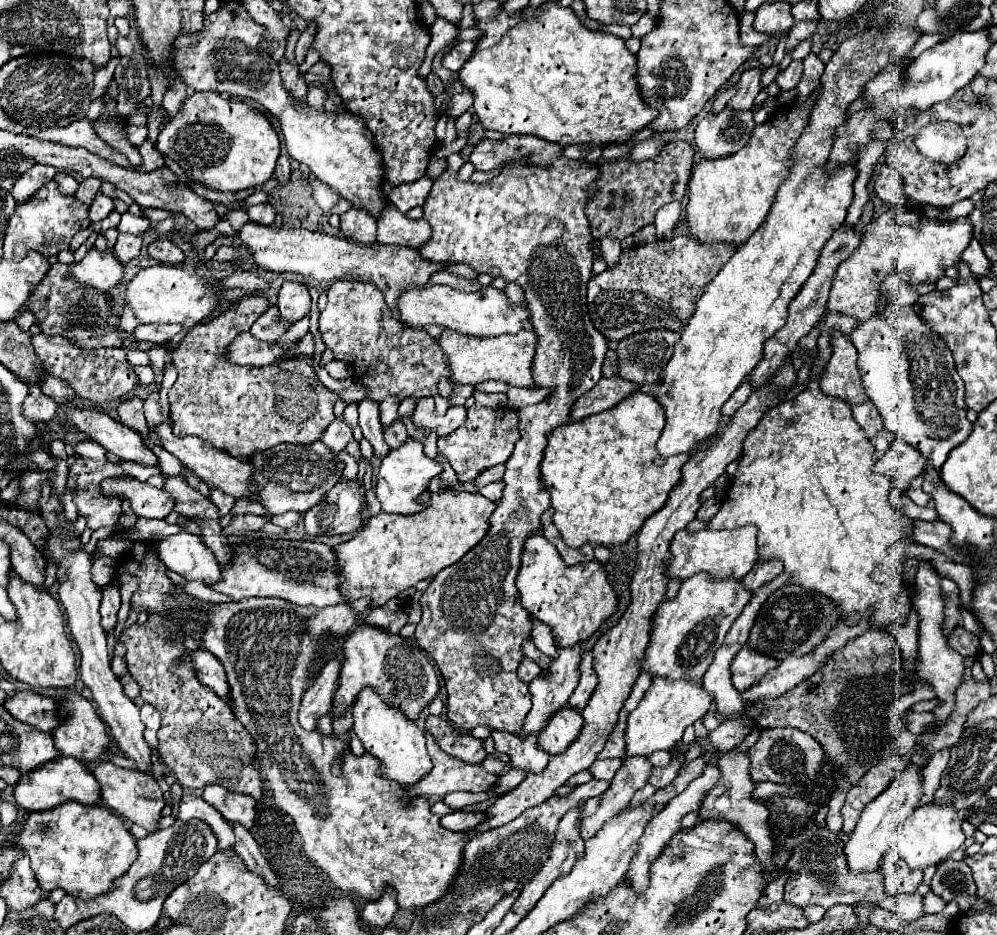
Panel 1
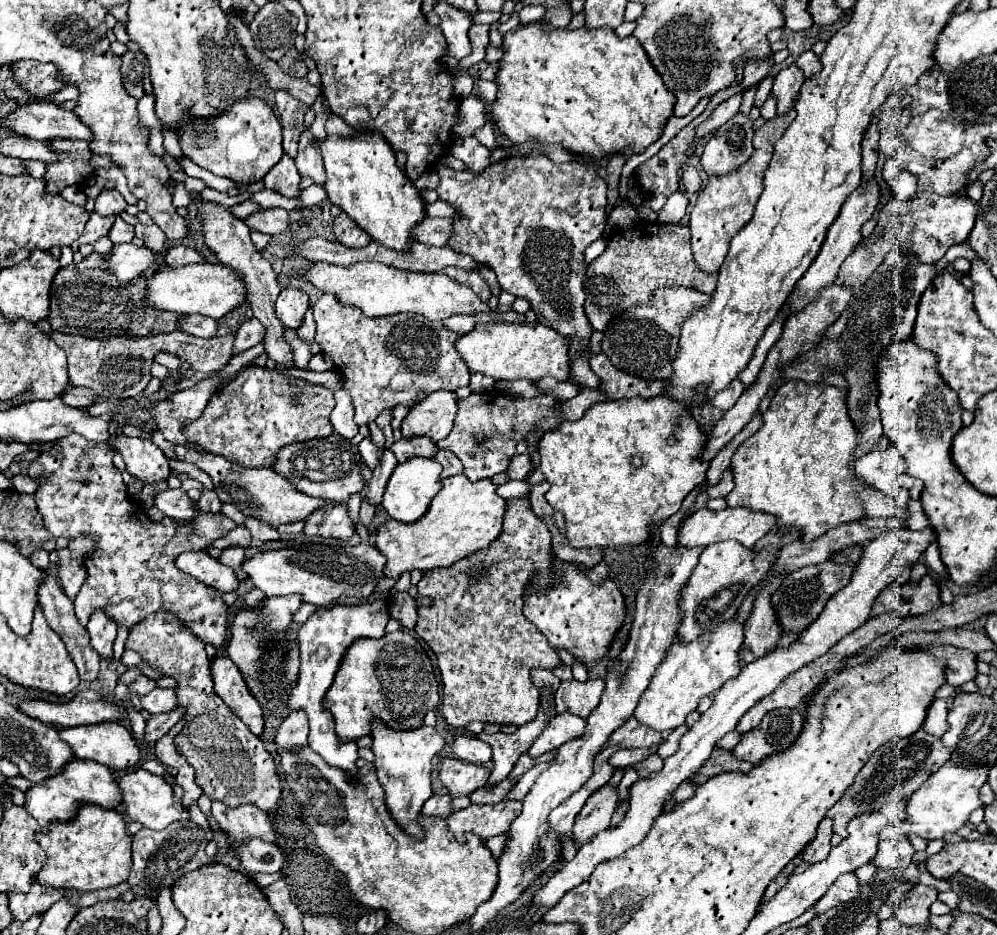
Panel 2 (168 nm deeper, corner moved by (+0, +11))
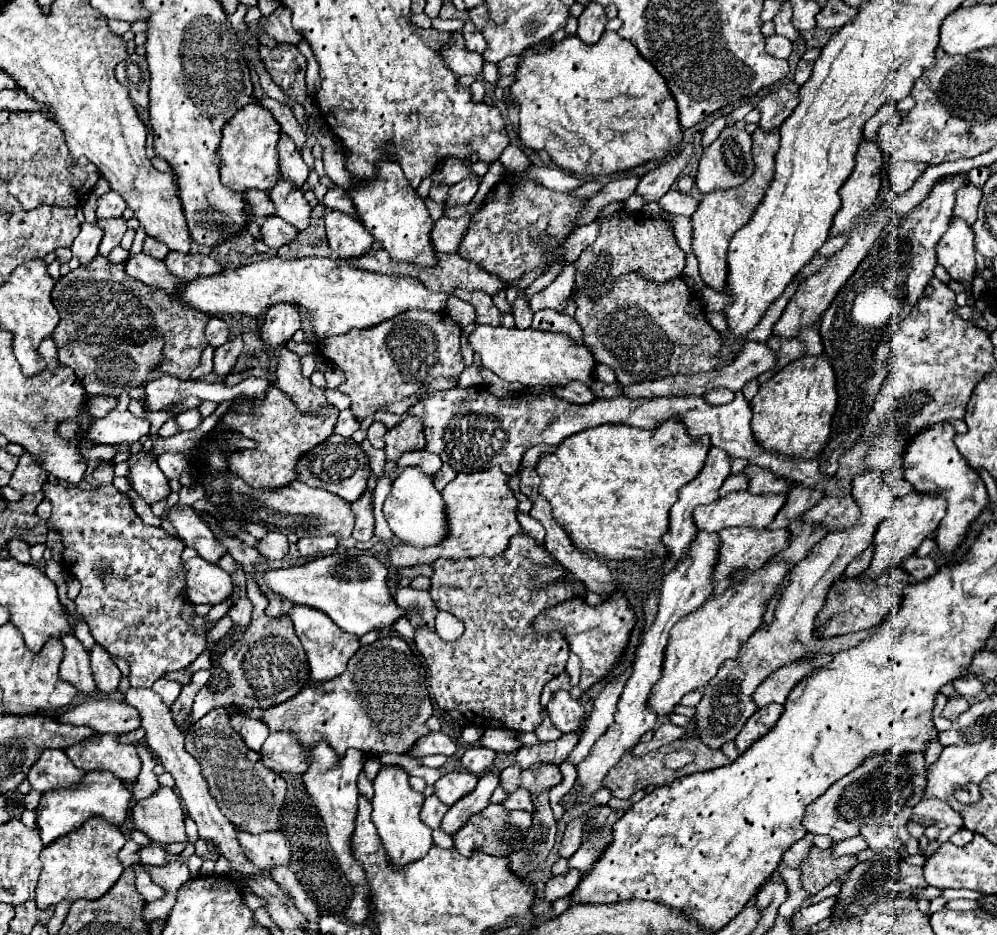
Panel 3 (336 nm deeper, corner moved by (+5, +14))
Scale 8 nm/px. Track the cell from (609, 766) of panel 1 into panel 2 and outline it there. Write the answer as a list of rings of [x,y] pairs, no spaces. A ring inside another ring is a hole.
[[[657,745],[655,747],[649,747],[649,749],[621,749],[621,751],[615,751],[611,757],[609,757],[609,763],[613,767],[629,767],[629,765],[637,765],[641,763],[643,759],[647,759],[651,753],[657,751]]]

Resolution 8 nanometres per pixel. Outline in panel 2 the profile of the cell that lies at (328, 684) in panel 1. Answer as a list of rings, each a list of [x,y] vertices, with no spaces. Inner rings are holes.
[[[303,709],[291,711],[287,719],[281,723],[275,741],[289,751],[295,751],[303,745],[307,745],[307,733],[309,733],[309,719]]]

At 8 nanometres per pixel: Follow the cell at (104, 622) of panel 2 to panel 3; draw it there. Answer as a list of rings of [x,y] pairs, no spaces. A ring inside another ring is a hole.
[[[100,644],[94,646],[94,650],[90,654],[90,662],[92,662],[94,682],[96,682],[98,690],[104,694],[116,692],[122,674],[118,670],[118,666],[110,660],[110,654],[104,648],[100,648]]]

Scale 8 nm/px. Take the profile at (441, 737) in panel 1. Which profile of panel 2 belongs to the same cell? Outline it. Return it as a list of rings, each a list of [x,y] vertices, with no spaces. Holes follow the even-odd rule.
[[[455,735],[451,741],[453,755],[469,763],[487,763],[491,761],[491,747],[481,741],[477,735]]]

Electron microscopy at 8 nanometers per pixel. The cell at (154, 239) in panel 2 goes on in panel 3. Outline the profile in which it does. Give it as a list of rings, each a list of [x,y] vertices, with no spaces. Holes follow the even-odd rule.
[[[146,236],[144,252],[146,252],[146,254],[150,254],[152,258],[164,260],[164,258],[168,256],[168,246],[166,246],[166,244],[162,244],[162,242],[158,242],[158,240],[154,240],[154,238],[150,238],[150,236]]]

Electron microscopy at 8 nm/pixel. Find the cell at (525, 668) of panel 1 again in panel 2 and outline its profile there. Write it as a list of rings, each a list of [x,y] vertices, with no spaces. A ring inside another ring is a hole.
[[[535,667],[531,669],[531,681],[541,689],[541,687],[553,687],[553,691],[559,687],[559,679],[549,671],[549,669],[541,669]]]

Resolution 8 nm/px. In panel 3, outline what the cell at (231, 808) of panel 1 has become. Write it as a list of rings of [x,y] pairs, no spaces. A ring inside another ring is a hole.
[[[238,830],[240,846],[244,848],[248,860],[262,868],[272,870],[276,866],[290,866],[290,848],[282,836],[282,832],[266,832],[260,836],[252,836],[248,832]]]

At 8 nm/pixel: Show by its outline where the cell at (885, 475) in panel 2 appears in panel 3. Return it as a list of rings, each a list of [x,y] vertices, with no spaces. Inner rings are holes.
[[[866,472],[866,474],[856,476],[856,480],[852,482],[852,496],[860,508],[858,524],[854,524],[852,528],[834,530],[834,532],[826,534],[808,552],[808,556],[792,568],[790,580],[788,580],[786,588],[782,590],[782,596],[780,596],[778,606],[774,610],[772,622],[758,628],[740,646],[738,656],[732,660],[726,660],[720,666],[718,674],[706,684],[704,696],[702,696],[700,704],[696,706],[694,728],[696,728],[698,738],[708,748],[712,748],[712,750],[722,748],[722,744],[736,738],[736,734],[742,730],[742,724],[758,710],[756,702],[752,700],[752,694],[754,694],[756,686],[768,674],[772,674],[774,670],[778,670],[778,668],[782,668],[794,660],[806,658],[810,654],[836,654],[840,650],[848,650],[848,648],[857,646],[860,641],[874,634],[877,626],[870,630],[862,630],[829,639],[816,639],[812,636],[814,620],[816,620],[816,616],[818,616],[818,612],[826,600],[826,592],[828,592],[832,580],[836,580],[846,570],[846,566],[850,564],[850,560],[854,556],[858,556],[862,550],[866,550],[872,544],[872,538],[874,538],[878,524],[882,520],[886,520],[888,516],[892,516],[894,494],[892,494],[890,486],[884,484],[882,472]]]

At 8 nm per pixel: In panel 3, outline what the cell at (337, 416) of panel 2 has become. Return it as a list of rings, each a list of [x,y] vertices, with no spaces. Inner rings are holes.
[[[342,410],[338,414],[338,422],[336,422],[336,428],[334,428],[336,434],[340,434],[344,438],[350,438],[358,428],[360,428],[360,420],[350,410]]]

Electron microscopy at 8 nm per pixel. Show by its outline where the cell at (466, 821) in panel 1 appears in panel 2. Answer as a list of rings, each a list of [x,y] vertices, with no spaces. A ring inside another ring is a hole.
[[[499,801],[495,805],[469,805],[451,813],[445,823],[449,831],[463,843],[463,833],[471,831],[483,839],[505,833],[521,813],[519,801]]]

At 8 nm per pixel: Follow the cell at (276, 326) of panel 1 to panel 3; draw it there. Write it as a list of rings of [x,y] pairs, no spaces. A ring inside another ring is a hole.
[[[242,336],[228,340],[228,344],[222,344],[214,354],[214,374],[216,376],[228,376],[242,352]]]

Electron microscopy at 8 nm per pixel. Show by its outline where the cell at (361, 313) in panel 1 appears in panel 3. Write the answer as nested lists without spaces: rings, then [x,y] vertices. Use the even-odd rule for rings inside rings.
[[[408,310],[384,324],[378,324],[376,328],[368,328],[366,332],[350,332],[348,336],[320,340],[318,348],[326,360],[344,370],[346,382],[338,390],[352,398],[352,412],[360,420],[374,414],[380,404],[398,402],[416,394],[416,390],[430,384],[438,376],[460,376],[464,370],[464,360],[460,354],[460,326],[452,322],[446,312]]]

